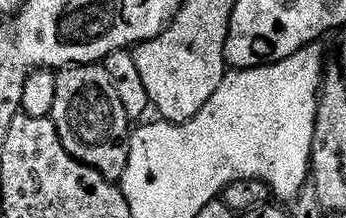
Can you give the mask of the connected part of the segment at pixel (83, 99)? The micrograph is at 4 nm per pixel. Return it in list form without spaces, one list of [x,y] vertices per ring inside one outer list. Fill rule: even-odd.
[[[102,63],[76,64],[70,68],[62,69],[55,77],[55,85],[57,94],[53,98],[53,110],[49,118],[55,124],[55,129],[59,131],[59,137],[67,153],[74,160],[79,160],[81,163],[89,165],[93,170],[100,172],[107,180],[122,181],[129,158],[131,132],[125,114],[125,106],[121,106],[121,98],[117,98],[117,90],[113,90],[113,82],[109,82],[106,67]]]

